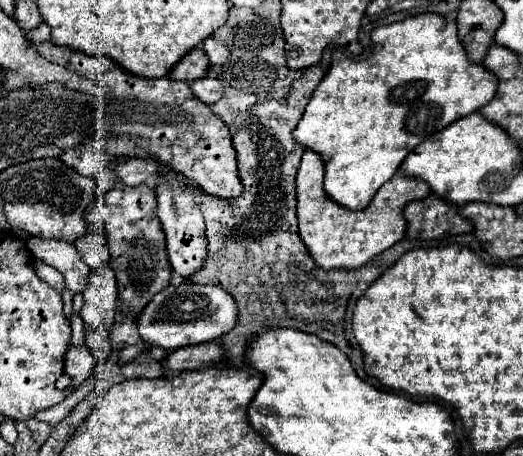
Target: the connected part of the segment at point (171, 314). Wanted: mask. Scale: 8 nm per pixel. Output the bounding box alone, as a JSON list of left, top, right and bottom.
[137,281,239,351]

